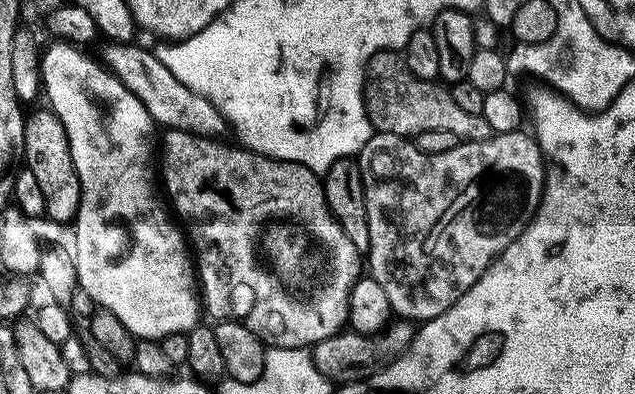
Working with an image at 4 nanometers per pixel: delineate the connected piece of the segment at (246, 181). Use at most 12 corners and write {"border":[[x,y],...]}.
{"border":[[161,137],[206,316],[264,345],[348,324],[361,255],[320,174]]}

